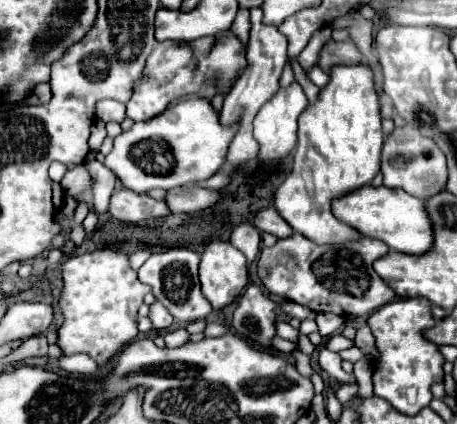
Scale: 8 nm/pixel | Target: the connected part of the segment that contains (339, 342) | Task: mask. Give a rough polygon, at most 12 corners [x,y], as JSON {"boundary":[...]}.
{"boundary":[[334,334],[324,342],[328,350],[340,352],[354,346],[354,340]]}

